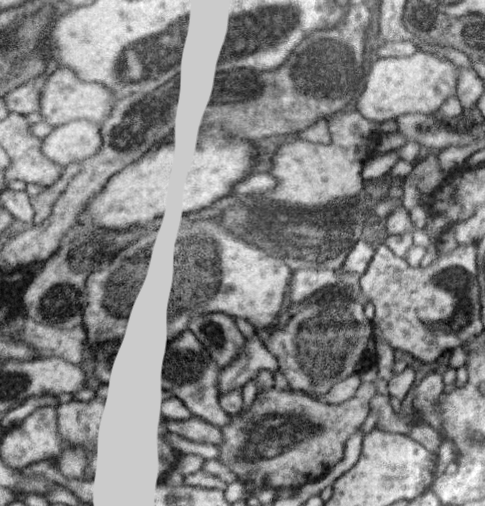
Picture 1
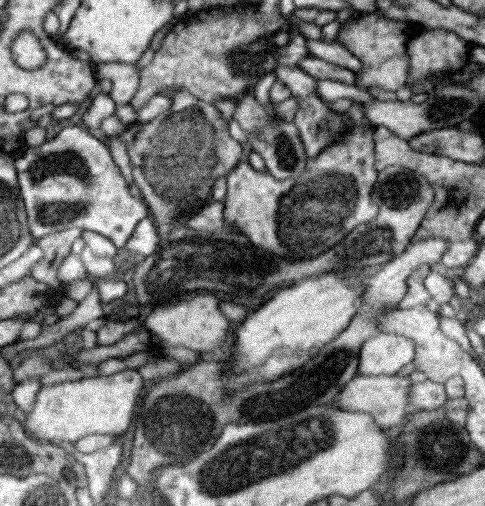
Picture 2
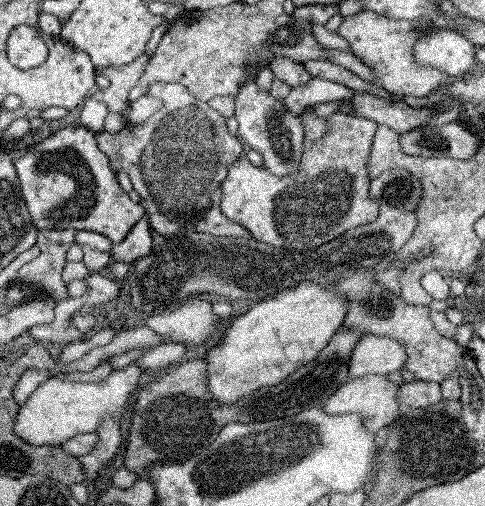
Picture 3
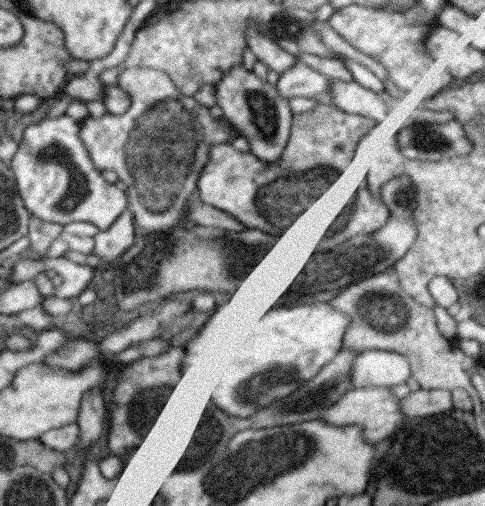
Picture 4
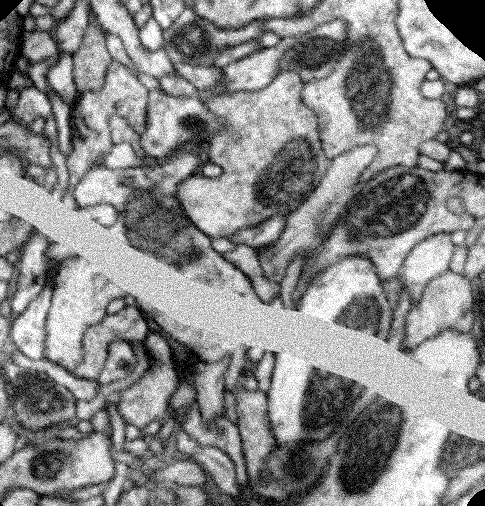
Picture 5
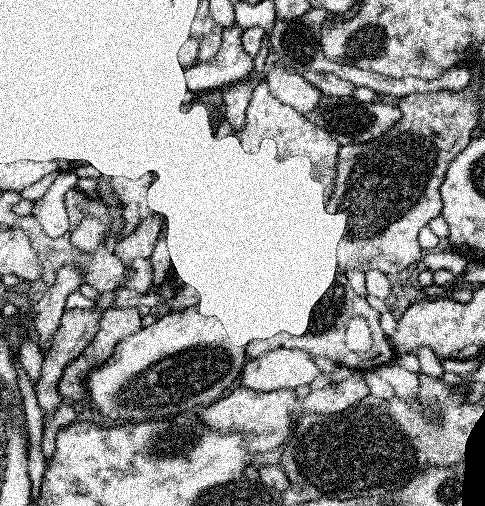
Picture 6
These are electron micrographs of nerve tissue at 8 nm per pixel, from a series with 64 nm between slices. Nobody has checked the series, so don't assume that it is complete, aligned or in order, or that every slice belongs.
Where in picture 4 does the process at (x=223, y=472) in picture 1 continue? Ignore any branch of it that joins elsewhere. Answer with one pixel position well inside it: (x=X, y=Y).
(x=332, y=39)

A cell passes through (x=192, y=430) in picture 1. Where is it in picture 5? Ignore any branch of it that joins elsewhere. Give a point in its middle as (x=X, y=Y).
(x=233, y=54)

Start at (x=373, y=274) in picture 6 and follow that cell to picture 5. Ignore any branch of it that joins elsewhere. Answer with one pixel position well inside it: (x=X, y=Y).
(x=438, y=150)

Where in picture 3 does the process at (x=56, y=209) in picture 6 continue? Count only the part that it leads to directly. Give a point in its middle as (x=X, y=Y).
(x=99, y=243)

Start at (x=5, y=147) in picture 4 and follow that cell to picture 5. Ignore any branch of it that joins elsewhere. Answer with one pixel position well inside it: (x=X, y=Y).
(x=83, y=388)

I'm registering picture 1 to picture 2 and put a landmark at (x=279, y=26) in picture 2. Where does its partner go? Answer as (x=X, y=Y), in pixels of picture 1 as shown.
(x=237, y=470)

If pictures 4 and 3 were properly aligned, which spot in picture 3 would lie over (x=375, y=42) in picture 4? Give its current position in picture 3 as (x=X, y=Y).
(x=381, y=46)

